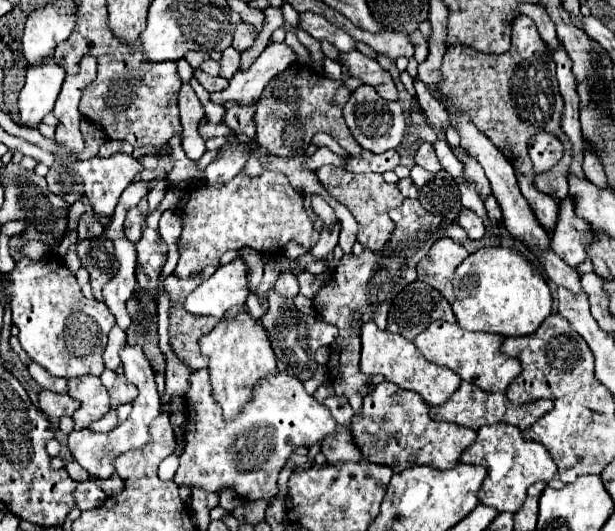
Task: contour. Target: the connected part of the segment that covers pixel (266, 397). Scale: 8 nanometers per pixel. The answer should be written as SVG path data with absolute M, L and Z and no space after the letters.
M207 369L191 375L185 403L185 449L179 457L181 463L175 473L175 483L197 485L205 491L233 489L239 497L249 501L273 499L277 495L277 475L285 459L289 459L297 447L317 445L337 431L337 421L329 407L319 403L305 389L299 391L299 381L287 373L261 379L255 385L251 403L229 423L223 423L221 409L213 401Z

